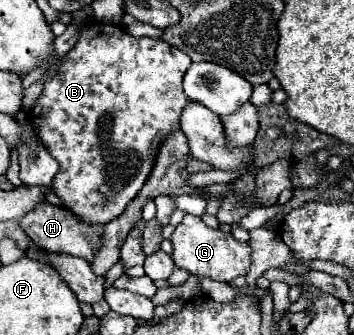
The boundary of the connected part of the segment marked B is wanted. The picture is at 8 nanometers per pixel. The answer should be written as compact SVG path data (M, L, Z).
M104 22L78 24L78 42L62 56L58 72L44 82L42 94L28 114L32 114L36 136L60 164L50 188L60 198L60 206L72 210L80 222L106 226L124 212L126 204L144 186L162 140L180 126L180 112L190 102L182 90L182 78L190 62L182 50L164 40L136 38L126 28Z

